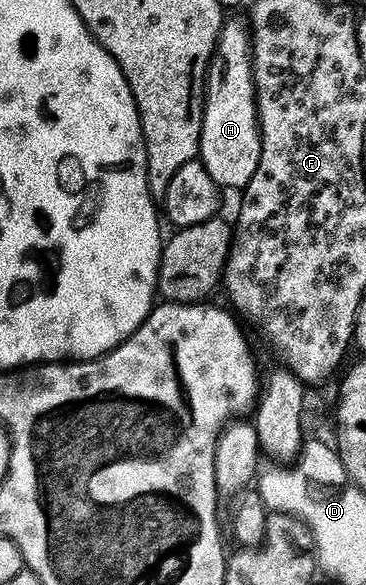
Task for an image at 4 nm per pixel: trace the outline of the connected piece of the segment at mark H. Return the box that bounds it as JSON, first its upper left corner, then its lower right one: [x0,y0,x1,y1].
[198,19,260,190]

